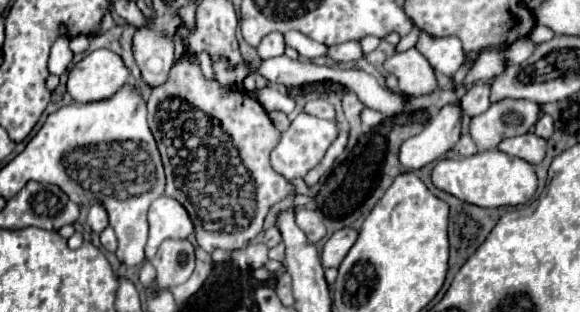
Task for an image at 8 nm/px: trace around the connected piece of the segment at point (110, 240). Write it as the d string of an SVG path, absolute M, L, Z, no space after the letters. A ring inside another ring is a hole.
M108 226L102 234L100 234L100 242L102 242L102 246L108 250L108 252L116 252L116 248L118 248L118 240L116 240L116 234L114 234L114 230Z

